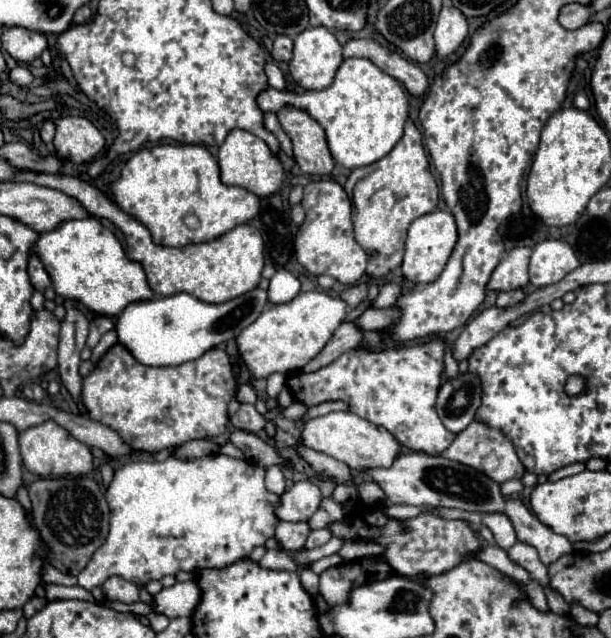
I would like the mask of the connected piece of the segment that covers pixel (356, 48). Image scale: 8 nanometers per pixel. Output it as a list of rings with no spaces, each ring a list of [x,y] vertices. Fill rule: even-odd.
[[[359,38],[349,40],[343,48],[343,58],[351,58],[351,56],[371,60],[385,74],[389,74],[397,82],[401,82],[411,96],[423,96],[429,88],[427,76],[415,62],[405,60],[401,54],[377,44],[375,40],[359,40]]]

